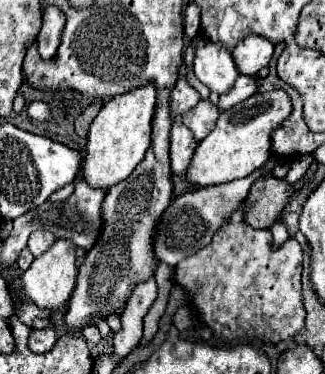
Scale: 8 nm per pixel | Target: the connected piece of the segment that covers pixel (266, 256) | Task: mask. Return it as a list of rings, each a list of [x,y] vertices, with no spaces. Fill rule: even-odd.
[[[246,200],[238,204],[238,208],[230,214],[226,224],[218,232],[214,232],[212,242],[204,246],[194,256],[182,260],[176,266],[176,282],[190,294],[198,316],[212,330],[216,338],[222,342],[246,340],[246,342],[268,342],[280,344],[292,340],[296,332],[302,332],[306,310],[302,306],[300,294],[300,272],[302,272],[302,248],[290,238],[280,248],[272,248],[270,230],[256,230],[242,220],[242,208],[246,208]]]

